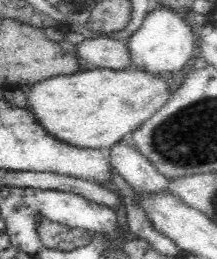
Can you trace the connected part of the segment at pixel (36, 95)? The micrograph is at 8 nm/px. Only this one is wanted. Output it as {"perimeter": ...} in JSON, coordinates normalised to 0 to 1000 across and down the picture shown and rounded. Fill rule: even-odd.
{"perimeter":[[[392,255],[382,270],[359,274],[355,282],[332,282],[318,290],[267,290],[235,293],[230,301],[175,313],[143,328],[138,347],[120,359],[120,421],[147,436],[157,448],[157,467],[194,490],[212,514],[249,533],[318,556],[323,564],[350,564],[369,575],[429,571],[433,579],[502,575],[512,564],[525,564],[544,544],[558,544],[562,533],[590,533],[618,502],[636,502],[654,479],[673,475],[673,463],[687,463],[779,382],[783,344],[774,340],[774,317],[747,286],[710,286],[705,278],[664,278],[631,259],[594,259],[562,270],[516,270],[470,259],[401,259]]]}

